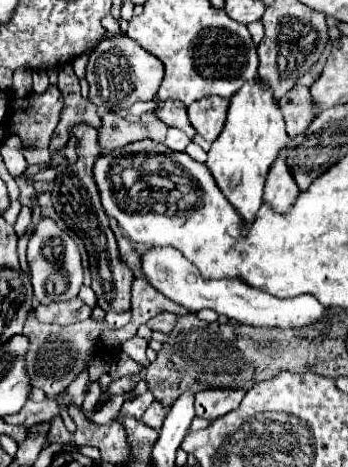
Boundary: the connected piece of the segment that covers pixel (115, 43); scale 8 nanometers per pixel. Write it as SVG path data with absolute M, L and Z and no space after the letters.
M115 36L101 40L97 48L89 54L87 62L87 82L89 82L89 100L103 110L121 110L129 108L137 100L153 100L163 80L163 64L157 56L143 50L131 38Z

